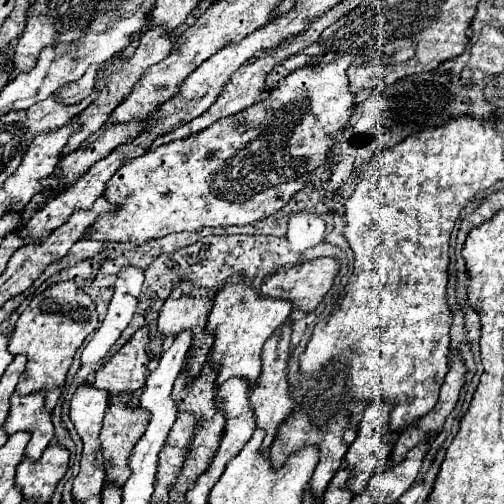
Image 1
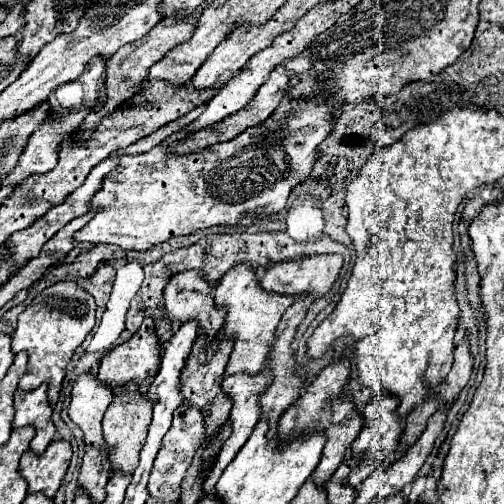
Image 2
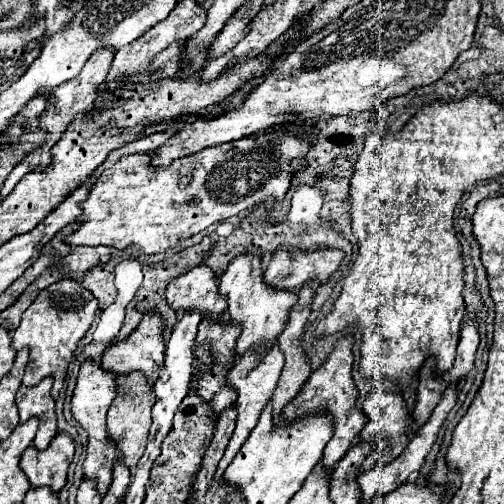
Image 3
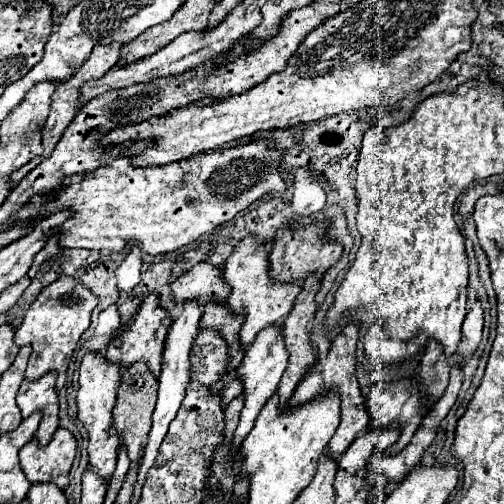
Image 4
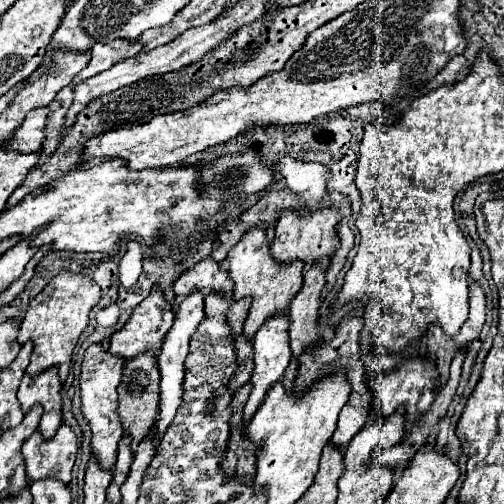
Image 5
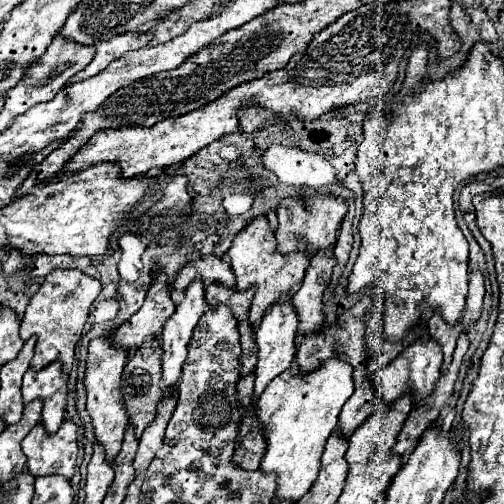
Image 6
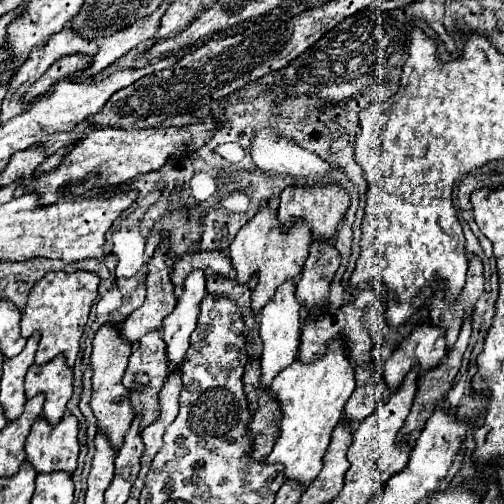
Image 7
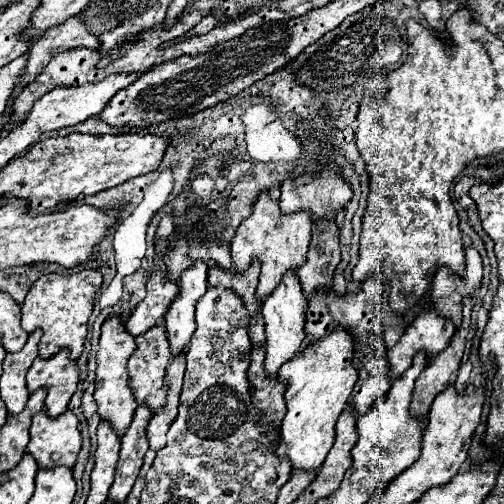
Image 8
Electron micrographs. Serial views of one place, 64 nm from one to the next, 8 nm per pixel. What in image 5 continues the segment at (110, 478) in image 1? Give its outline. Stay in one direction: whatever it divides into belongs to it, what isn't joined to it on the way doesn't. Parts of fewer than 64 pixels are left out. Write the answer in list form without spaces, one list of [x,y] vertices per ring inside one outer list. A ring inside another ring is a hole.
[[[138,356],[124,364],[122,382],[118,386],[118,416],[122,422],[124,434],[132,438],[132,452],[136,452],[138,444],[150,434],[152,424],[156,420],[158,384],[160,384],[160,372],[154,356]]]

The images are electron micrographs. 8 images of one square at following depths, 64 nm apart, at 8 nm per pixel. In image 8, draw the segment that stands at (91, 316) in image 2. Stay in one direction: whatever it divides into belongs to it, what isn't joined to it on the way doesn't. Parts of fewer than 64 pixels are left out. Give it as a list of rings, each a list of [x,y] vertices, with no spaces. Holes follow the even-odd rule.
[[[82,270],[78,274],[46,274],[32,284],[22,304],[22,330],[34,332],[42,328],[44,336],[40,340],[40,358],[50,358],[62,348],[70,350],[70,358],[78,360],[86,340],[86,326],[94,304],[94,294],[102,284],[102,274],[96,270]]]

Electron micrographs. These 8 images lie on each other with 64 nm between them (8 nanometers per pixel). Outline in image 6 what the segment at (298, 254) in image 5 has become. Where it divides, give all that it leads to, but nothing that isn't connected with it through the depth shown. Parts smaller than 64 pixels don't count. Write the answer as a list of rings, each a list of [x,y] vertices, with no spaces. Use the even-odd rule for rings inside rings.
[[[316,196],[308,200],[300,198],[286,198],[278,206],[278,230],[276,230],[276,242],[280,254],[292,254],[292,252],[308,252],[308,256],[314,256],[320,250],[330,250],[336,244],[336,230],[340,228],[340,222],[346,214],[348,206],[334,196]]]

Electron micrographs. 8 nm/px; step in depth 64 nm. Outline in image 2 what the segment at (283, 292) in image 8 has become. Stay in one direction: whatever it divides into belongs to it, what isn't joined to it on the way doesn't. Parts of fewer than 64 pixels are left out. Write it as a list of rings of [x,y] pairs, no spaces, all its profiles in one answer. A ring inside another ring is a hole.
[[[262,370],[260,374],[256,374],[256,376],[248,376],[248,374],[242,374],[242,372],[240,372],[240,374],[236,374],[236,376],[228,376],[228,378],[222,380],[222,392],[232,400],[232,410],[230,410],[232,434],[230,434],[230,438],[224,442],[224,446],[222,446],[222,450],[220,450],[220,456],[216,456],[214,466],[210,468],[208,476],[204,478],[200,498],[206,498],[206,496],[212,492],[212,488],[216,486],[216,480],[222,476],[224,468],[230,464],[230,460],[234,460],[236,452],[246,444],[248,436],[252,434],[254,426],[258,424],[258,420],[260,420],[260,410],[256,408],[256,394],[260,392],[260,388],[264,388],[264,380],[268,380],[268,372],[264,372],[264,370]]]

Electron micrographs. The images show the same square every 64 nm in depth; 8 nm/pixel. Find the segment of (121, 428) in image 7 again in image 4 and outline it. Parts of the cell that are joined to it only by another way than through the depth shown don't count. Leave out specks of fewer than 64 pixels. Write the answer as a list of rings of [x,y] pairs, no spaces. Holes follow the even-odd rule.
[[[88,352],[82,358],[80,364],[80,388],[76,394],[76,404],[78,404],[78,420],[84,424],[84,428],[90,434],[90,444],[88,444],[88,468],[94,474],[100,474],[104,482],[112,478],[114,466],[116,466],[116,456],[118,456],[118,436],[116,430],[112,428],[112,408],[116,402],[116,390],[120,382],[120,368],[116,364],[108,364],[102,354]]]

